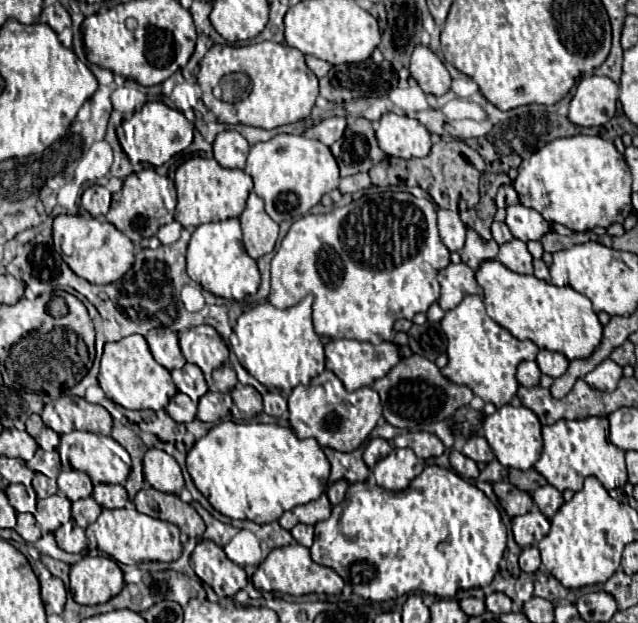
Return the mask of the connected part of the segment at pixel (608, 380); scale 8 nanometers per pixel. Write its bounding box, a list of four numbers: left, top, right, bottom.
[585,359,621,391]

